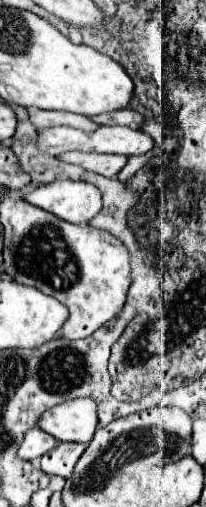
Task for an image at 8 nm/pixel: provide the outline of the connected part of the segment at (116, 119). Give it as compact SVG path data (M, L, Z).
M120 109L120 111L92 117L92 121L100 123L100 125L126 125L132 129L140 129L144 123L144 115L138 111L132 111L132 109Z

